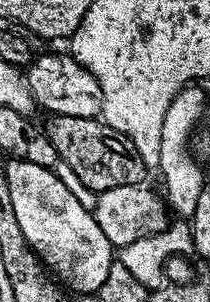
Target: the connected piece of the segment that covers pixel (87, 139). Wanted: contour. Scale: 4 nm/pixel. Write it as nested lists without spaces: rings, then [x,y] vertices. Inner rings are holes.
[[[49,115],[47,121],[49,121],[49,124],[44,124],[43,130],[46,137],[51,141],[51,145],[55,145],[55,153],[58,160],[69,165],[72,172],[79,177],[79,180],[87,189],[94,193],[100,193],[118,188],[119,185],[135,185],[136,183],[144,184],[146,182],[145,174],[147,174],[147,168],[143,157],[139,157],[135,145],[130,139],[123,137],[123,133],[111,129],[111,125],[107,125],[100,118],[88,119],[87,117]]]

